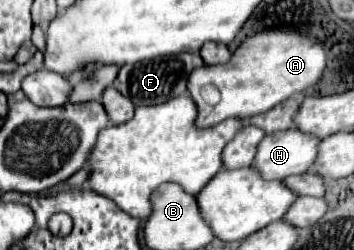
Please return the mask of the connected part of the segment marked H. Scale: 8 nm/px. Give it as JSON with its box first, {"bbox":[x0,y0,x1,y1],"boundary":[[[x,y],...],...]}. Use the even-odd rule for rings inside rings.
{"bbox":[250,130,318,180],"boundary":[[[284,130],[268,134],[256,146],[256,156],[250,164],[264,180],[282,180],[292,174],[304,174],[314,162],[318,138],[300,130]]]}

